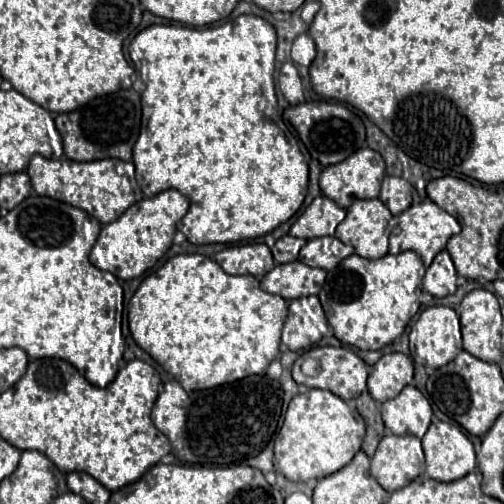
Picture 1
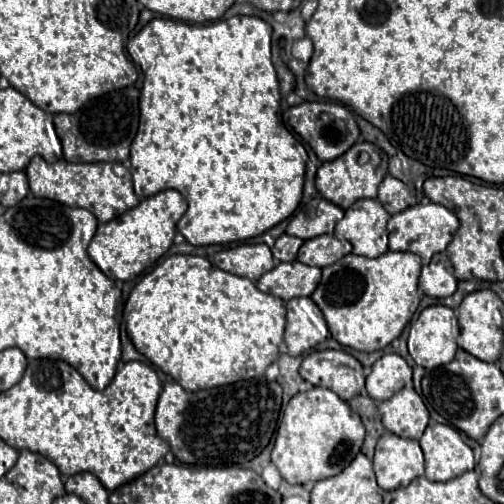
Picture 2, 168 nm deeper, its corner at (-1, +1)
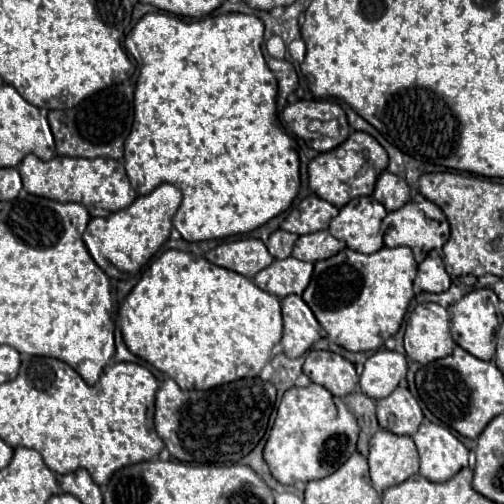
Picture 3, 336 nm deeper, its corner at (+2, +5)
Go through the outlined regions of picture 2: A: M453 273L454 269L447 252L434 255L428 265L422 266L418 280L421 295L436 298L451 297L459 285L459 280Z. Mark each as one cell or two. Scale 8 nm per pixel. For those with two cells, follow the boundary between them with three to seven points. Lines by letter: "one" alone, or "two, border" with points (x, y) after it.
A: one

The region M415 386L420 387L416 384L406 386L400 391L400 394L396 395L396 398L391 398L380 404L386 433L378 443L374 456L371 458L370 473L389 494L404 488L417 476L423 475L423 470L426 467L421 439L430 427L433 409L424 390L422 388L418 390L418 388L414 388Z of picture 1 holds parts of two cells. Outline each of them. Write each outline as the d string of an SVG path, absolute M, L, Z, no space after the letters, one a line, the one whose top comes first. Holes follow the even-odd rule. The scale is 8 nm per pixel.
M416 384L404 387L396 398L380 404L386 432L416 436L422 439L433 419L432 403L424 390Z
M386 432L371 458L370 473L391 494L423 475L425 463L421 439Z

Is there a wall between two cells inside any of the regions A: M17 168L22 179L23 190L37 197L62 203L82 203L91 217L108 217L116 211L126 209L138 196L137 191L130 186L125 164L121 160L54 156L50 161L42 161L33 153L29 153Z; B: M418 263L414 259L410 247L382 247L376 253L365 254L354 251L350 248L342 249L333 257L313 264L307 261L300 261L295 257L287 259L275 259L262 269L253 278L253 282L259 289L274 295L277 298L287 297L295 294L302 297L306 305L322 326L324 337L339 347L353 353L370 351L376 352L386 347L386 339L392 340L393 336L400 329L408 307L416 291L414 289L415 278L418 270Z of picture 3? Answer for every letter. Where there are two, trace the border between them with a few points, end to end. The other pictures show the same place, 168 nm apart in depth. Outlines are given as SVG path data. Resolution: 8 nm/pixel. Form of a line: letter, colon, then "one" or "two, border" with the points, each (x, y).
A: one
B: two, border (313, 264), (311, 276), (301, 295)

